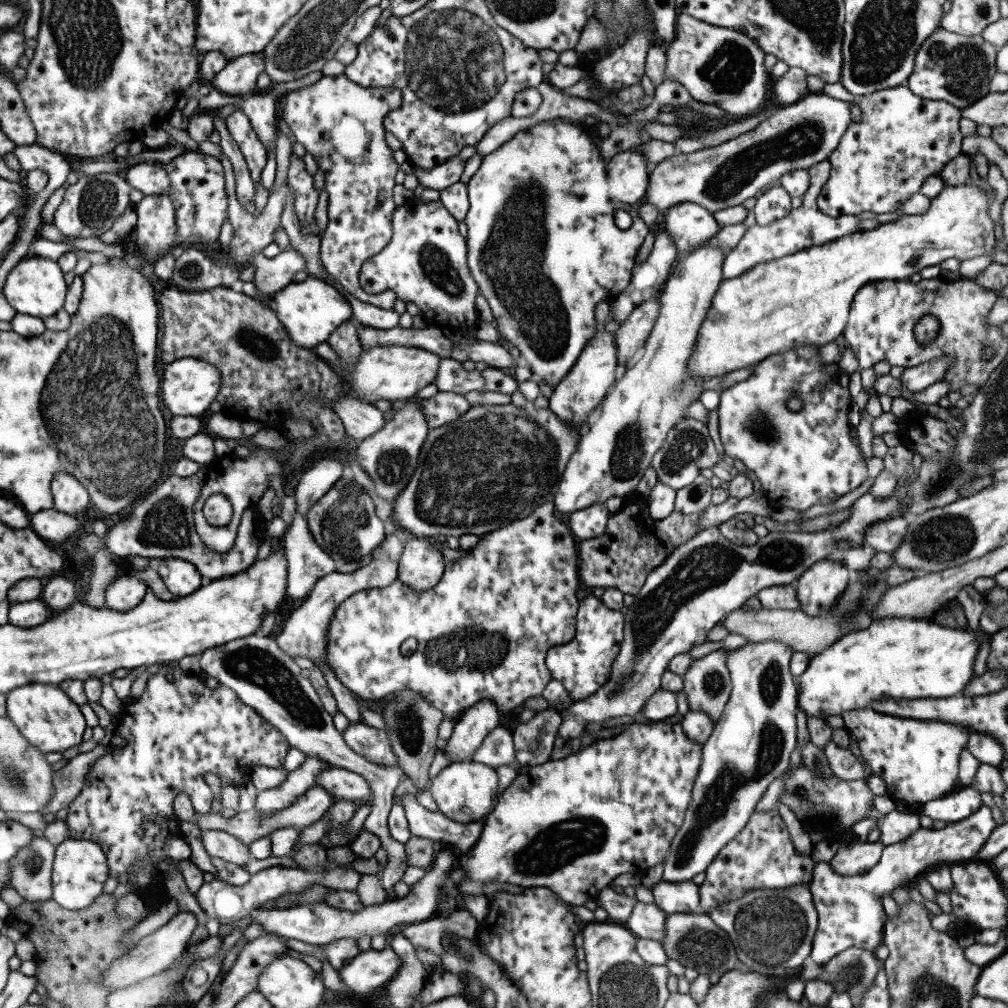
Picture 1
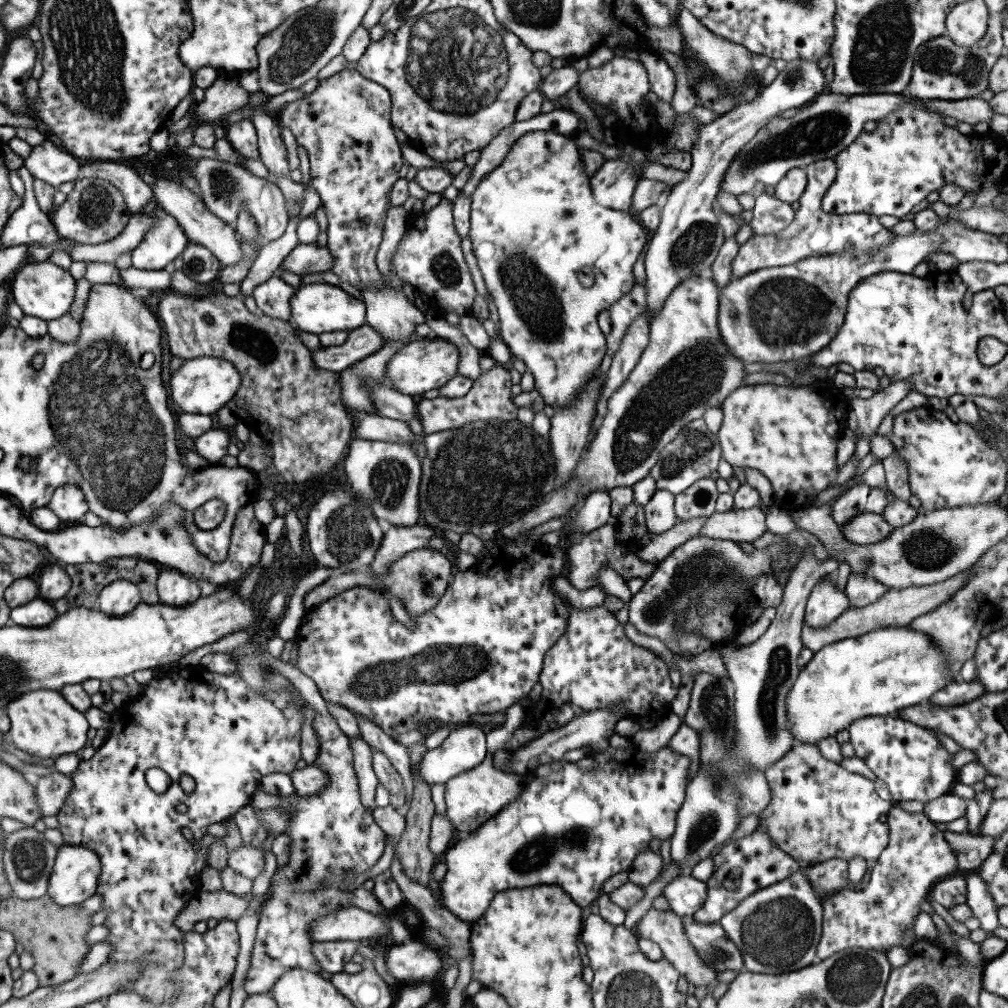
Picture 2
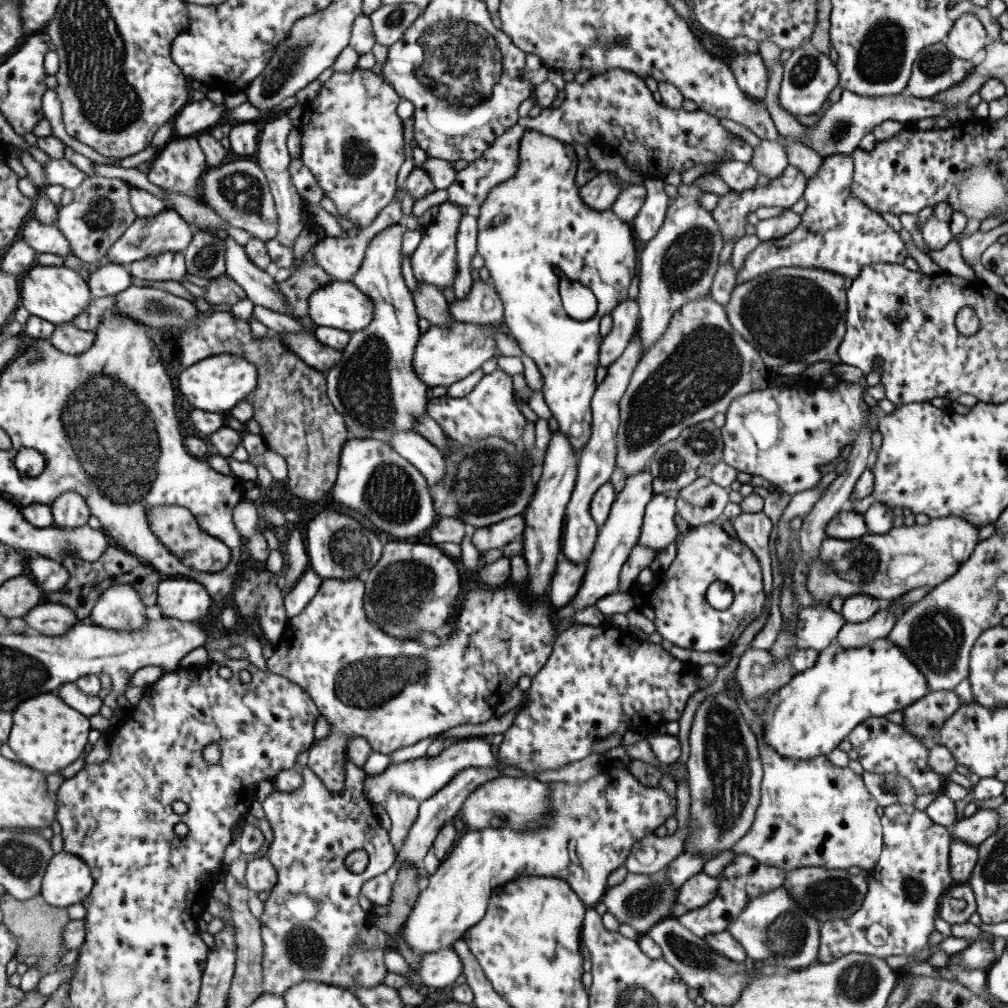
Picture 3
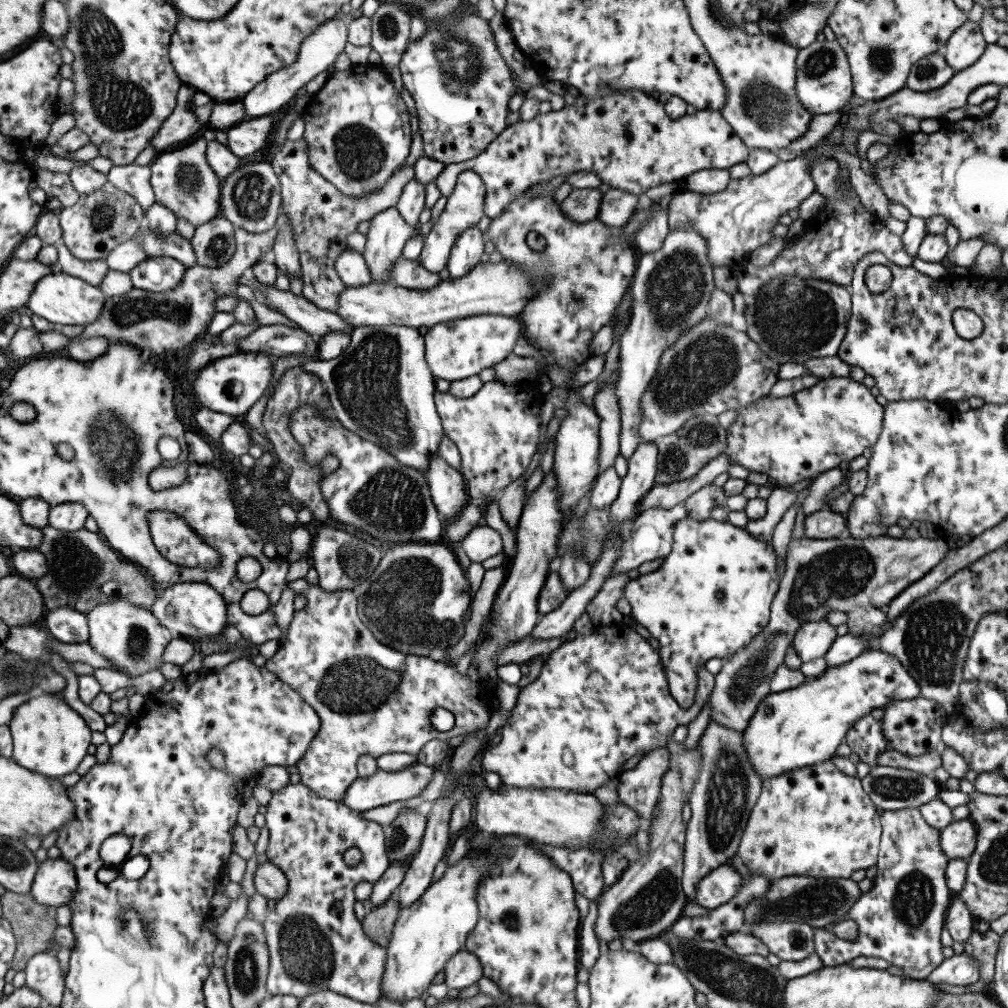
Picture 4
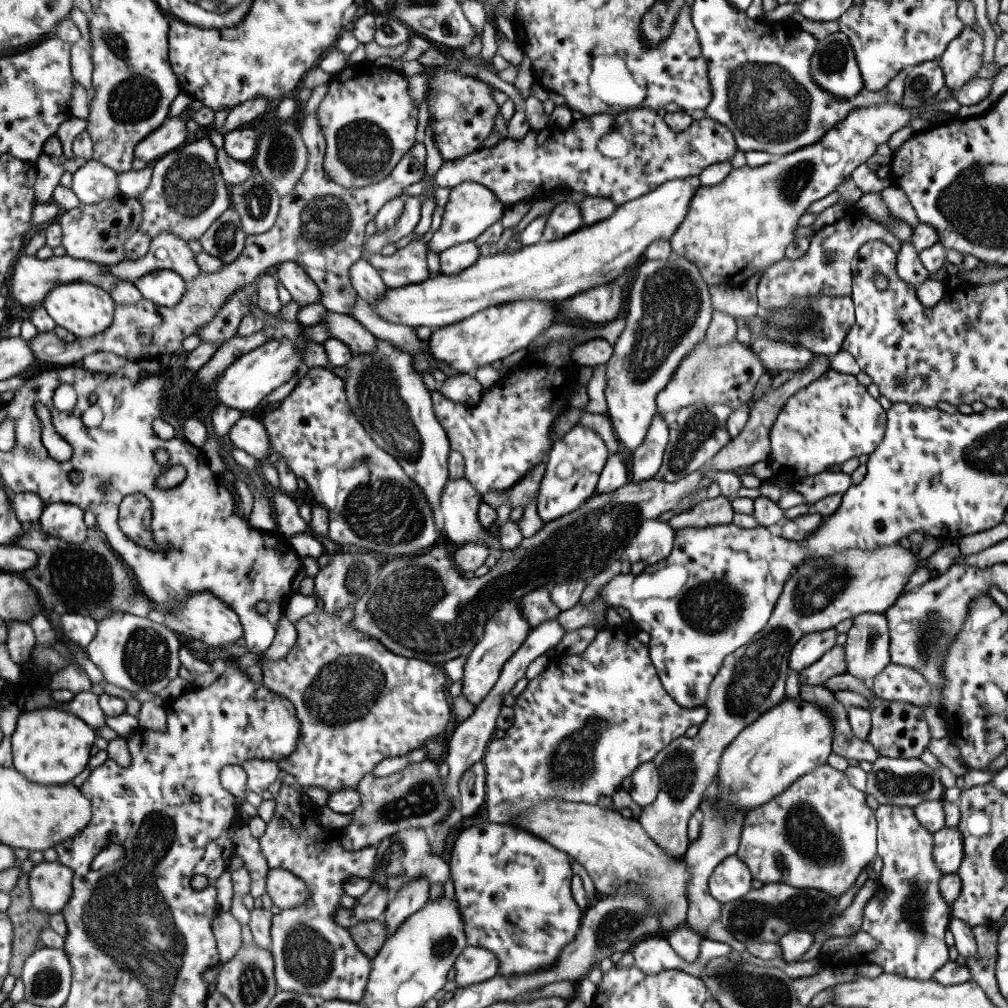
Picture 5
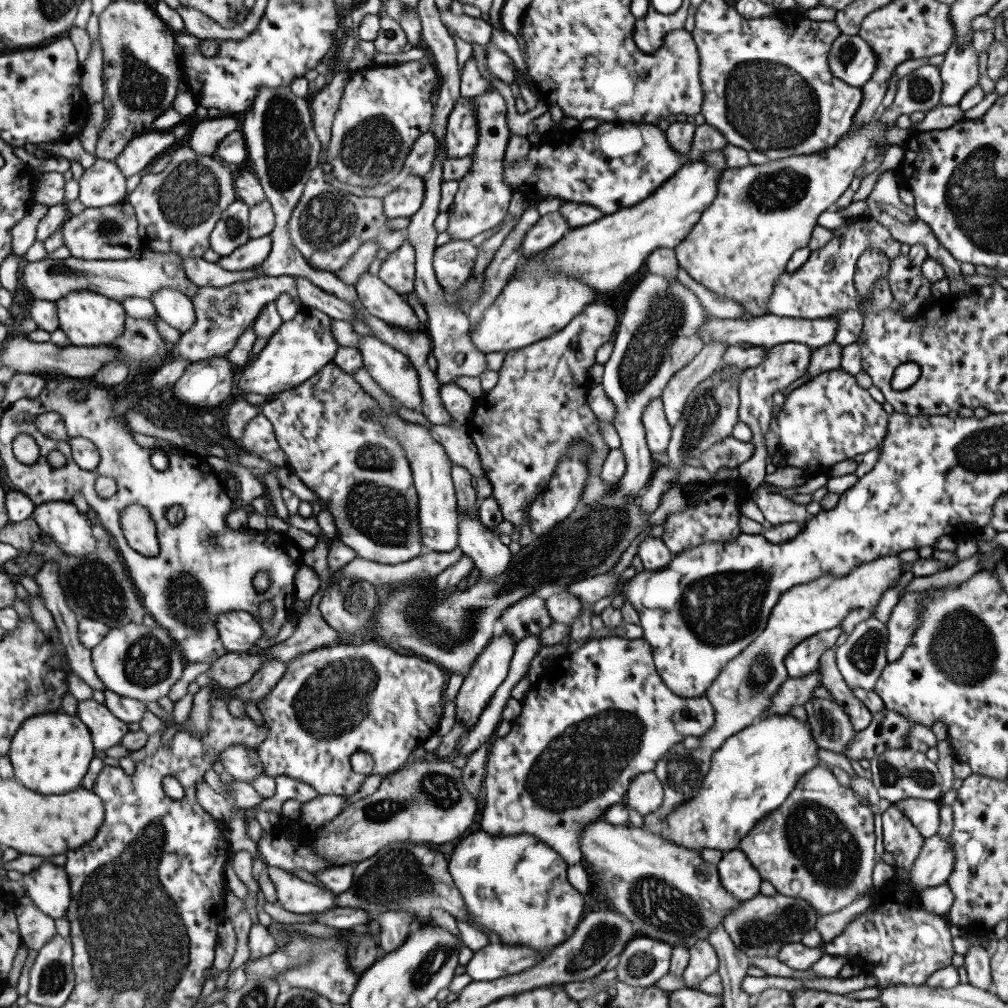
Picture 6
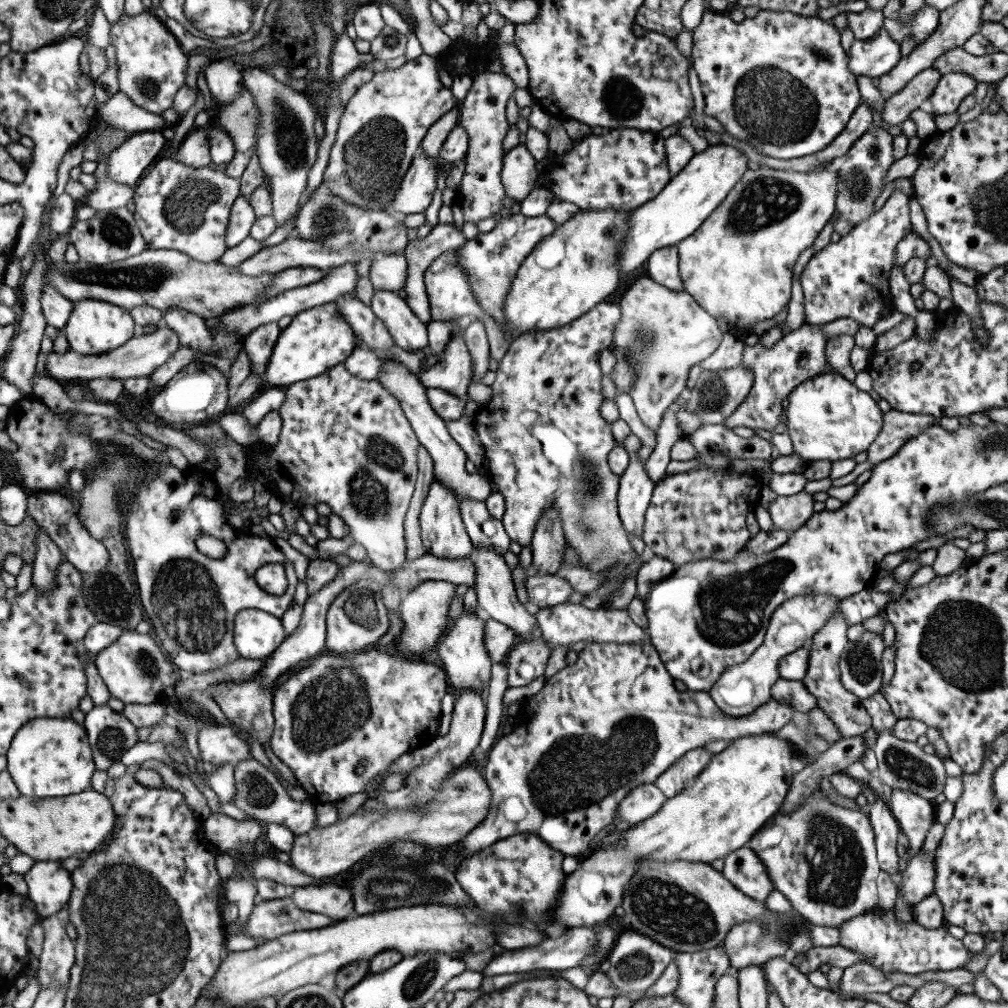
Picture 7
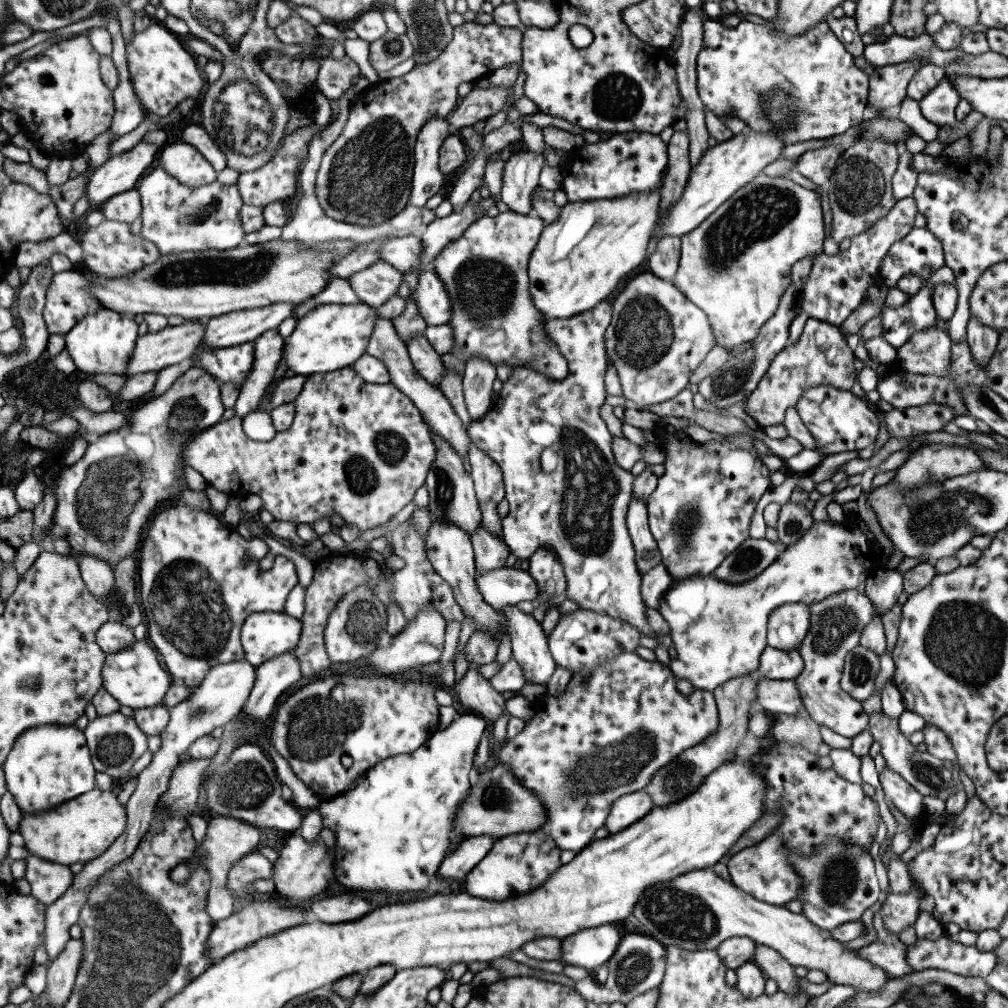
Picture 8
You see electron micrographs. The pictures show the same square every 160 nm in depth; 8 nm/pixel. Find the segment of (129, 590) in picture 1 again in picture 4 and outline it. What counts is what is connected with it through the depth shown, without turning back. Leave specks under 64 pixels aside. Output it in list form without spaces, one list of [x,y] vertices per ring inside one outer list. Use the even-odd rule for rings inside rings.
[[[115,596],[111,602],[96,606],[88,614],[90,640],[92,647],[116,668],[128,676],[137,678],[150,670],[157,670],[162,665],[161,656],[171,640],[159,619],[148,609],[125,601],[125,597]]]

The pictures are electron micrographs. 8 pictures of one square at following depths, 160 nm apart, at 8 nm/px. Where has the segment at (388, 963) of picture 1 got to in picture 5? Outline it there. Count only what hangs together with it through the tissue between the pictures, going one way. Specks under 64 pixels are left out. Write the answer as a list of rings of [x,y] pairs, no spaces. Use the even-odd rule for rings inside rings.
[[[467,946],[455,959],[454,981],[457,987],[477,984],[498,974],[498,958],[487,949]]]

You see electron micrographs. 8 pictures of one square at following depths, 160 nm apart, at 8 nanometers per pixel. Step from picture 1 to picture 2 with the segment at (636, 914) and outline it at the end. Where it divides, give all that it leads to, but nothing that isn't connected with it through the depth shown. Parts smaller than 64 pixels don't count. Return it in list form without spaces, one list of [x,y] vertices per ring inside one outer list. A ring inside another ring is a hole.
[[[651,907],[645,912],[645,915],[637,921],[634,926],[634,931],[637,938],[647,938],[655,942],[662,952],[662,958],[673,965],[673,968],[678,974],[685,978],[686,982],[697,986],[706,986],[707,990],[712,990],[717,984],[718,980],[715,978],[716,970],[707,966],[697,953],[695,949],[685,940],[683,934],[683,918],[677,916],[671,911],[660,911]]]

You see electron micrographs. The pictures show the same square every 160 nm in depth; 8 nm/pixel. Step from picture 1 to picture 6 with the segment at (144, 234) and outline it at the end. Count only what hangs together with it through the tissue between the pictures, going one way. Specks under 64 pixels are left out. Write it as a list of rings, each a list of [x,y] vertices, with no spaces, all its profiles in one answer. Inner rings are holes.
[[[159,289],[149,300],[154,306],[155,315],[179,334],[187,333],[195,325],[196,312],[192,302],[178,290]]]

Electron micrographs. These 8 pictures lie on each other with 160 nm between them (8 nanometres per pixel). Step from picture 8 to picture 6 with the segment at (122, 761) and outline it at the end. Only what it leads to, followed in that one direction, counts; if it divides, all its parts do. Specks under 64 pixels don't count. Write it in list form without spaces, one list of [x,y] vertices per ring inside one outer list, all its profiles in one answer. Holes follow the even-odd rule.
[[[81,700],[78,717],[92,730],[96,750],[103,752],[121,744],[129,730],[128,722],[117,718],[106,704],[97,700]]]

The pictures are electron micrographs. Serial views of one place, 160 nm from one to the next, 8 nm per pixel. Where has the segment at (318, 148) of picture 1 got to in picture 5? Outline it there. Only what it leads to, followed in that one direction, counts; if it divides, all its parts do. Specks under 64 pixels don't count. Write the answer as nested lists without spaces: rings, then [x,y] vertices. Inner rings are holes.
[[[363,60],[350,63],[335,73],[324,87],[326,93],[319,101],[315,114],[326,142],[323,168],[329,180],[350,189],[379,182],[418,139],[415,133],[418,109],[409,97],[407,77],[391,66]]]

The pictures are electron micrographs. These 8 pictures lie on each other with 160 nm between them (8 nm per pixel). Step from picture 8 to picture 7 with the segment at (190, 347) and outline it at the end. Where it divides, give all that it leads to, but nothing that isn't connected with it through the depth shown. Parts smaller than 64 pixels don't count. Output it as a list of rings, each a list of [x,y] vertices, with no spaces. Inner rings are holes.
[[[159,325],[155,332],[137,333],[132,341],[127,345],[121,346],[120,349],[111,350],[103,355],[81,355],[73,350],[68,350],[63,355],[51,352],[45,359],[46,374],[55,380],[72,380],[80,379],[85,382],[97,378],[113,378],[113,379],[131,379],[140,377],[149,377],[154,370],[165,363],[180,346],[175,332],[171,332],[169,328]]]

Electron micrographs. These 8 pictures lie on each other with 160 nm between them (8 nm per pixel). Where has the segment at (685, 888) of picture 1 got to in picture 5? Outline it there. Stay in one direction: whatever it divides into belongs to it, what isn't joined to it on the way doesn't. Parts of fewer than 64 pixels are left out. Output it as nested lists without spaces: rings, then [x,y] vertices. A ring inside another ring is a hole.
[[[736,855],[725,858],[708,878],[709,894],[725,904],[747,894],[751,888],[751,874]]]

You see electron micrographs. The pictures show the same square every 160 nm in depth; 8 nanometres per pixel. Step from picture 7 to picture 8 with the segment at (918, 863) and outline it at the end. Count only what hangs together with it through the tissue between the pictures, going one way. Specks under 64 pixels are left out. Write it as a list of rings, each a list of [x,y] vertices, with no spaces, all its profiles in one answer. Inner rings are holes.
[[[915,884],[908,892],[889,894],[878,910],[883,928],[897,937],[899,931],[911,927],[920,911],[919,899],[922,896],[921,890]]]

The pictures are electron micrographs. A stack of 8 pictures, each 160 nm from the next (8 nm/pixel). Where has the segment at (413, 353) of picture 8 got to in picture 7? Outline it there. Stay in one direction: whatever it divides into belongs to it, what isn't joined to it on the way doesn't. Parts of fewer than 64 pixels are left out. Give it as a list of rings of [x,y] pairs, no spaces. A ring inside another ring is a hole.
[[[374,290],[369,308],[383,322],[395,347],[408,353],[427,350],[426,324],[412,314],[396,292]]]

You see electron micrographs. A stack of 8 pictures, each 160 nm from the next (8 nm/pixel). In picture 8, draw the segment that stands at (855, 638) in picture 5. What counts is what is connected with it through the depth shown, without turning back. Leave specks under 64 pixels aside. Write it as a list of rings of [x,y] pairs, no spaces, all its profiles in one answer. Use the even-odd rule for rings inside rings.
[[[854,646],[844,655],[840,689],[861,702],[871,694],[877,673],[878,655],[864,646]]]

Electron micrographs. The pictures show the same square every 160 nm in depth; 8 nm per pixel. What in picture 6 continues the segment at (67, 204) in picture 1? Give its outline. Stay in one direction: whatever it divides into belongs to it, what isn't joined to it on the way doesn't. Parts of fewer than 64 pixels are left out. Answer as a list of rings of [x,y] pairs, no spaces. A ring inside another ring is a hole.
[[[131,202],[115,203],[101,208],[85,208],[79,215],[69,216],[62,228],[66,245],[75,258],[90,261],[122,261],[131,258],[142,247],[136,207]]]

